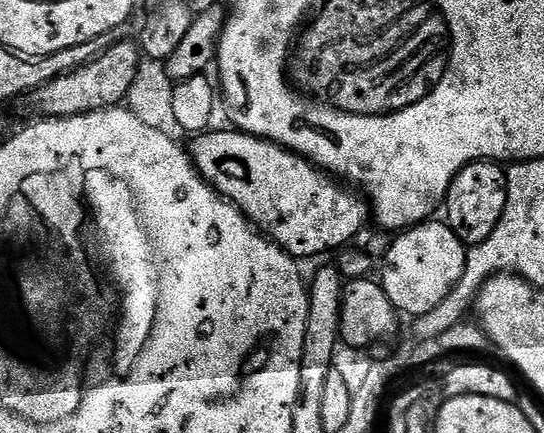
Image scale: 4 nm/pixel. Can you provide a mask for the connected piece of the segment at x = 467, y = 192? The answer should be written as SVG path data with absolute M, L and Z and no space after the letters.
M481 161L466 164L454 177L448 190L446 200L448 227L466 245L485 243L490 237L490 233L494 233L498 221L502 221L507 196L508 172L499 162Z

